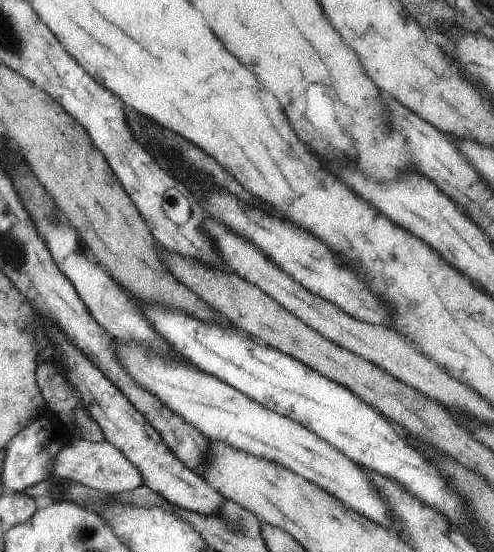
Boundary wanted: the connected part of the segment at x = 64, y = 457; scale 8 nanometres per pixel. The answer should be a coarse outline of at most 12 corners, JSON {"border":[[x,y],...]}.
{"border":[[72,436],[51,470],[117,494],[145,480],[119,448]]}

